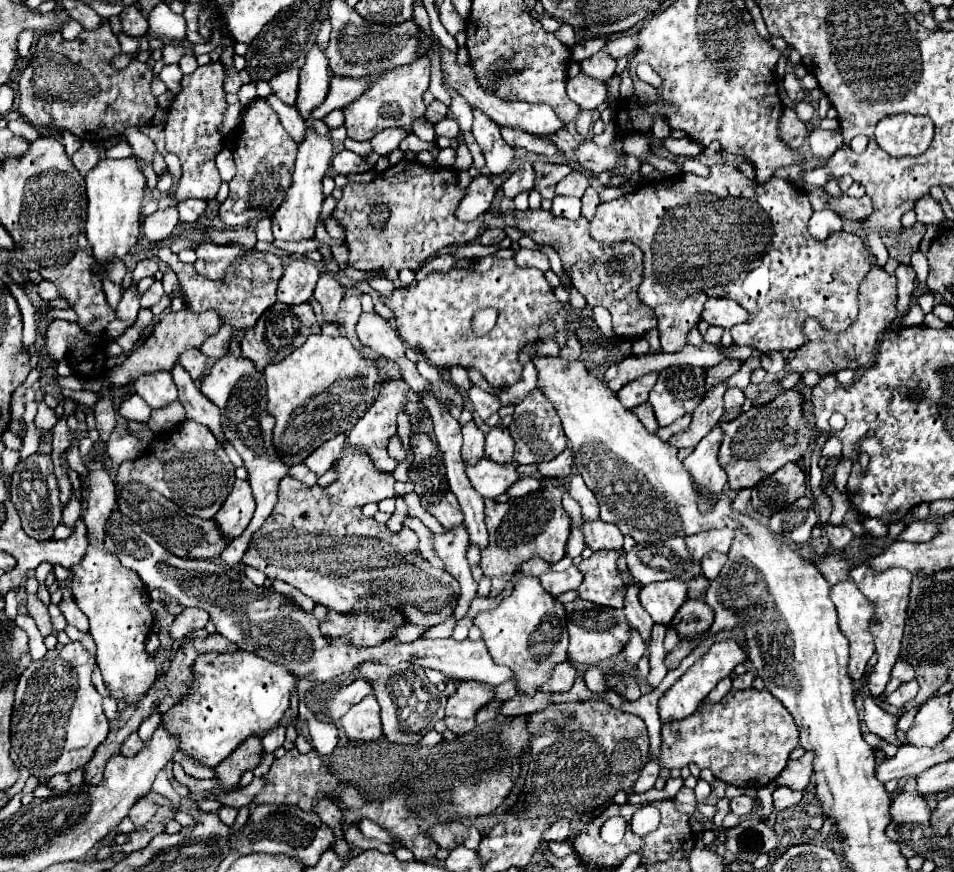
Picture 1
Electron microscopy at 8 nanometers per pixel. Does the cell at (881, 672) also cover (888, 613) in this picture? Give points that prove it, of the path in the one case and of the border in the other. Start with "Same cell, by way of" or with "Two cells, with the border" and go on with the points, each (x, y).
Same cell, by way of (886, 642)

